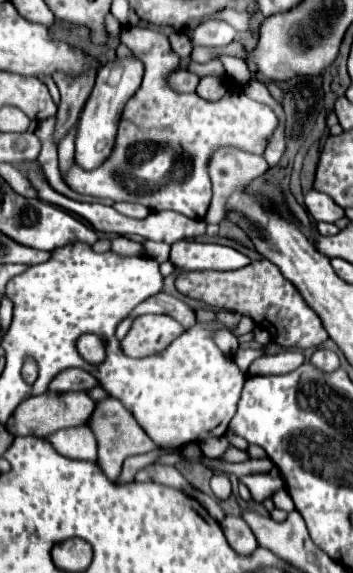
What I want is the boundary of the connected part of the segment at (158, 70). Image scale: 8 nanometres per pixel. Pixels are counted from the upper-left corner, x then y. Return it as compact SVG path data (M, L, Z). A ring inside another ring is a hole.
M124 28L120 42L126 44L144 64L144 80L138 92L128 100L116 136L116 146L112 156L96 170L86 172L72 164L66 184L78 194L88 194L96 198L110 198L114 202L136 202L152 212L174 210L188 218L204 218L210 204L210 178L208 178L208 158L218 146L238 146L242 150L262 154L270 134L278 126L274 110L266 104L250 100L244 92L226 92L220 100L208 102L198 94L178 94L166 86L166 76L178 68L178 56L172 52L170 42L164 34L150 28Z

